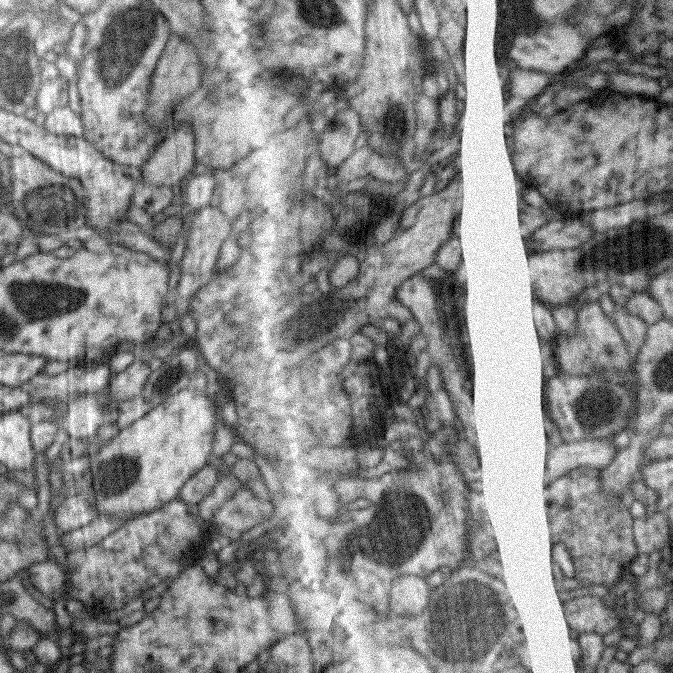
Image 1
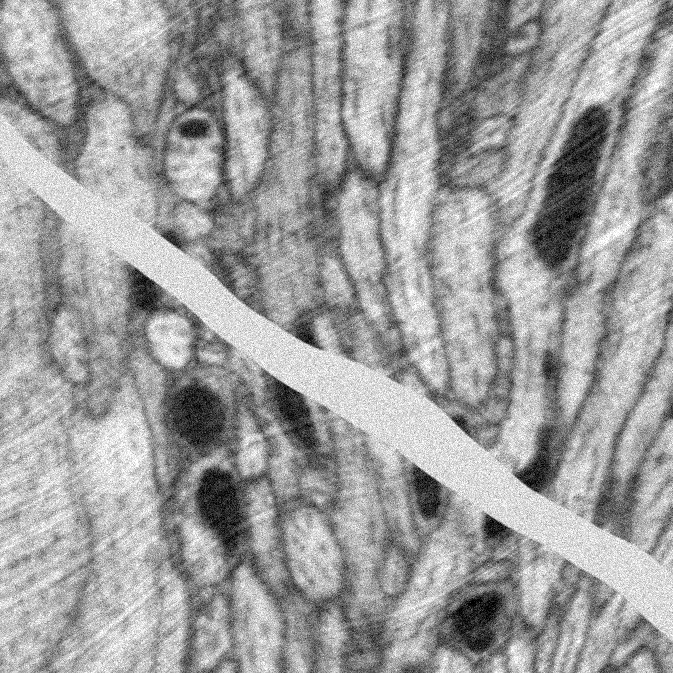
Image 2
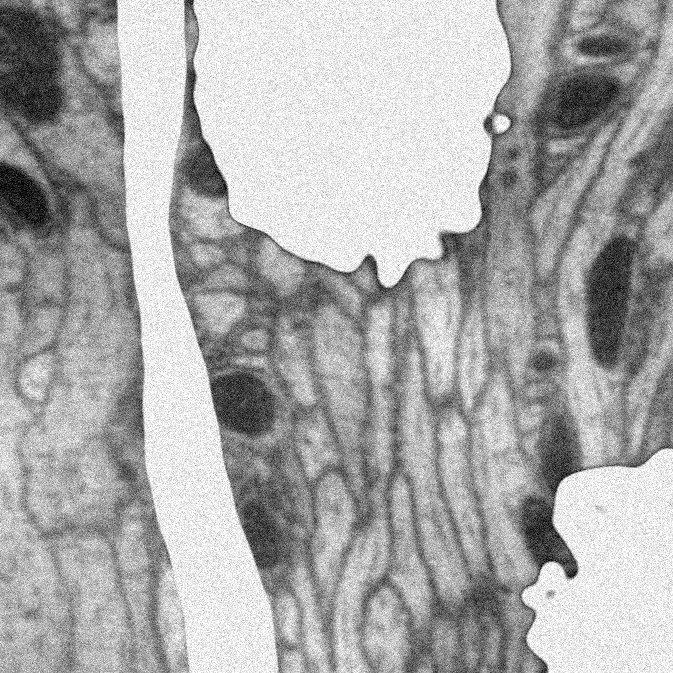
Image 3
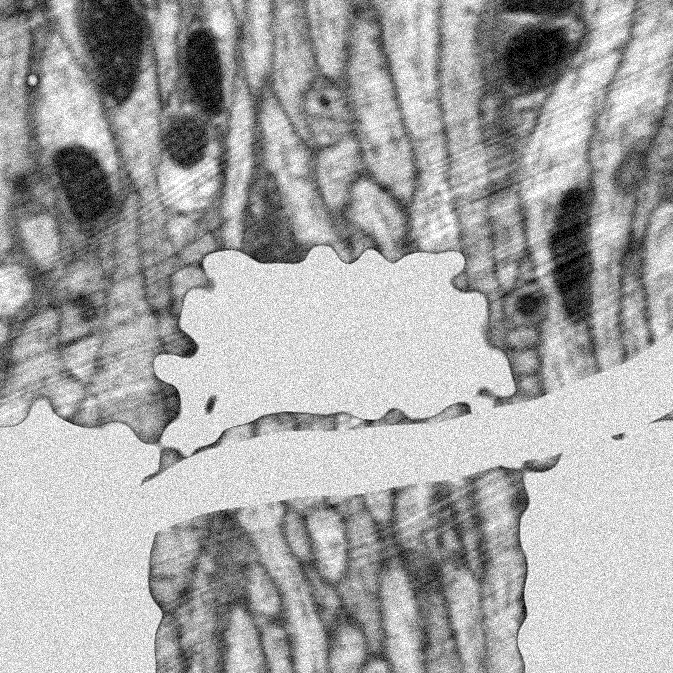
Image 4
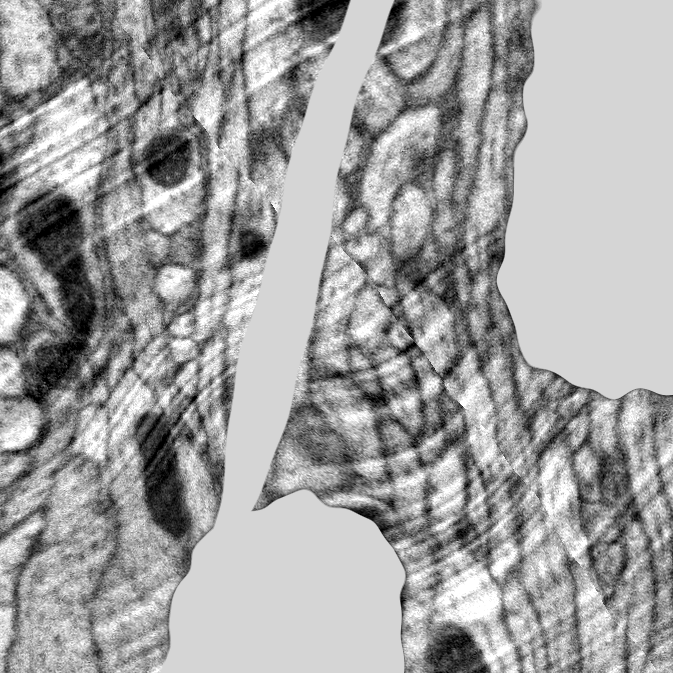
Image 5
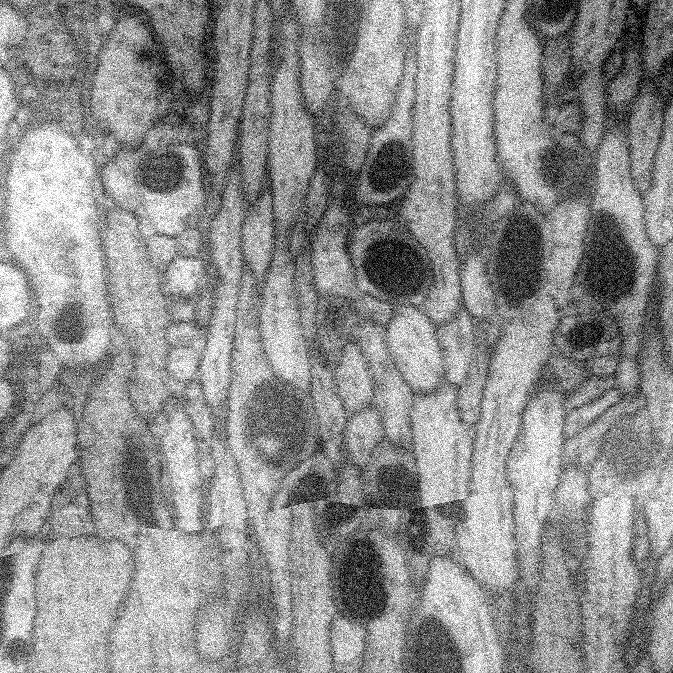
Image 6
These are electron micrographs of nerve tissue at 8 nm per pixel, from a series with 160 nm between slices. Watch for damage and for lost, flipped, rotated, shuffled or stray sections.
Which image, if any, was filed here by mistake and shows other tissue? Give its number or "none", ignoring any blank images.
1

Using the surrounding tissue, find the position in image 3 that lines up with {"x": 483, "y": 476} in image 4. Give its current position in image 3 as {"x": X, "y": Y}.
{"x": 492, "y": 436}

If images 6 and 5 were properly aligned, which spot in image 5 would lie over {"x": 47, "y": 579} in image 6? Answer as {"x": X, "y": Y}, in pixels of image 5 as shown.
{"x": 35, "y": 585}

